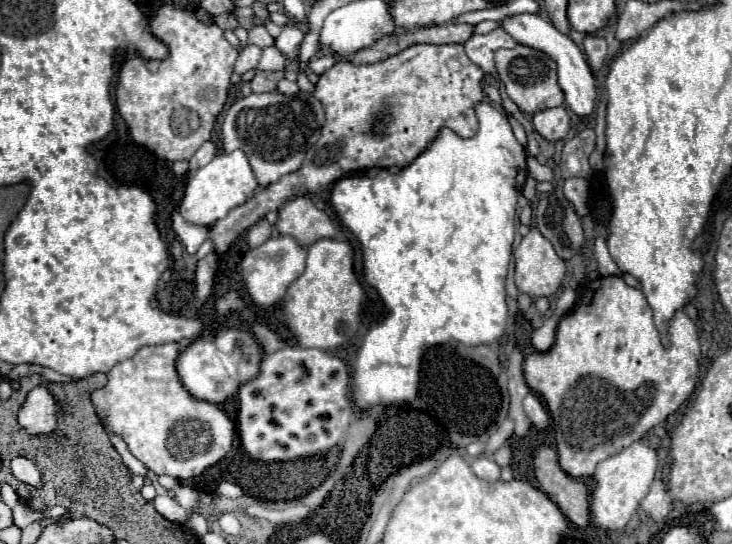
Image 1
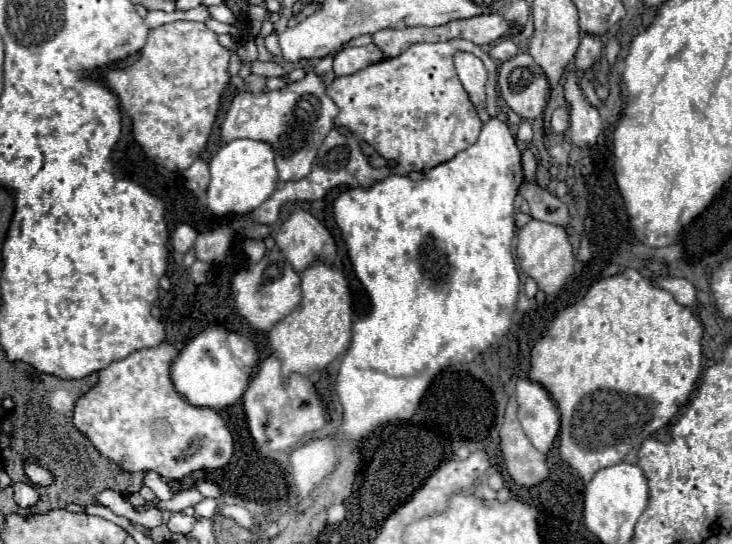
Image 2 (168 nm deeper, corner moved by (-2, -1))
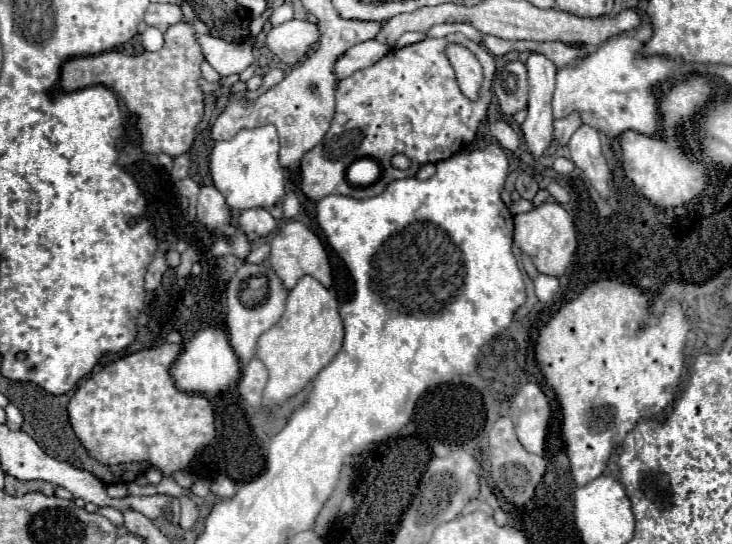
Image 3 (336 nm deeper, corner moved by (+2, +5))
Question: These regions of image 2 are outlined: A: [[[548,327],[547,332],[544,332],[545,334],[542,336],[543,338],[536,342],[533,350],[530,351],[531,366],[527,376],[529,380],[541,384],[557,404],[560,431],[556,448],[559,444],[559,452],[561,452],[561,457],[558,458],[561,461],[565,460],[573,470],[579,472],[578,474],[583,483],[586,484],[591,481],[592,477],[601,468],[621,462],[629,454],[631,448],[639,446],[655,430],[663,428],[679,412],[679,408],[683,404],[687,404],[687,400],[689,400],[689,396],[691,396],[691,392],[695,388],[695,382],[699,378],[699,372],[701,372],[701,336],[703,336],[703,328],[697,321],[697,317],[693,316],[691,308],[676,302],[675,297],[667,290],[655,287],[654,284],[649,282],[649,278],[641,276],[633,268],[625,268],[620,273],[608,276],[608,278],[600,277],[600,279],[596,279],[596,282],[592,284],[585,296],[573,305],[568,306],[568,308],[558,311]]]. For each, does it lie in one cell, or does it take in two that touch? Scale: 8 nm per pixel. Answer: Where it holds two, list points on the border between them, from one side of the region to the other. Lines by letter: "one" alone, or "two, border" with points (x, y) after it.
A: one

